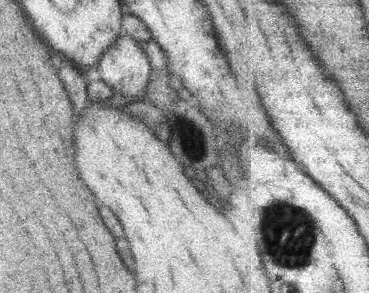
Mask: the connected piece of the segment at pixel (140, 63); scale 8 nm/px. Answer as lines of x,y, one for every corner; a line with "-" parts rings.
121,31
117,40
97,61
93,75
110,86
113,93
118,93
125,97
137,97
145,93
151,70
149,59
141,48
141,42
128,37

